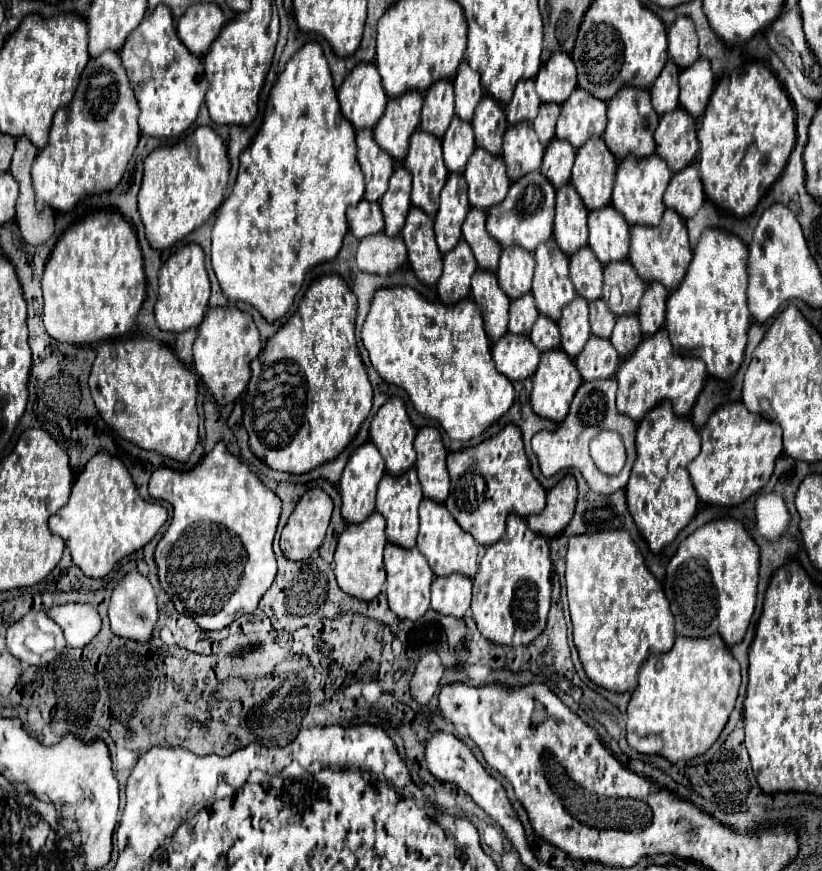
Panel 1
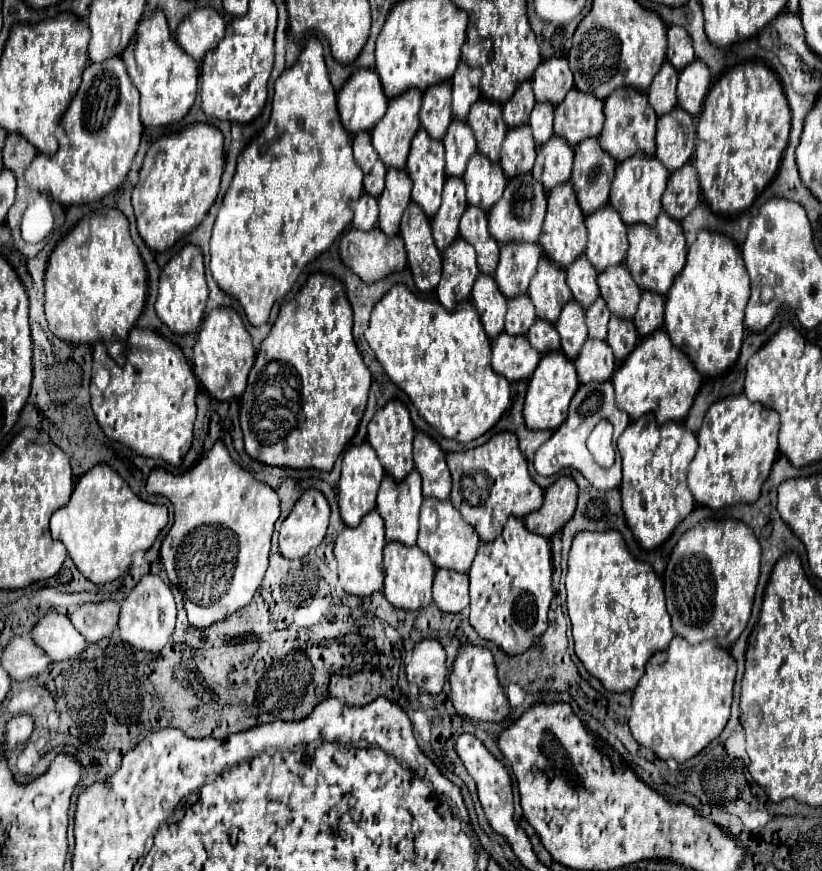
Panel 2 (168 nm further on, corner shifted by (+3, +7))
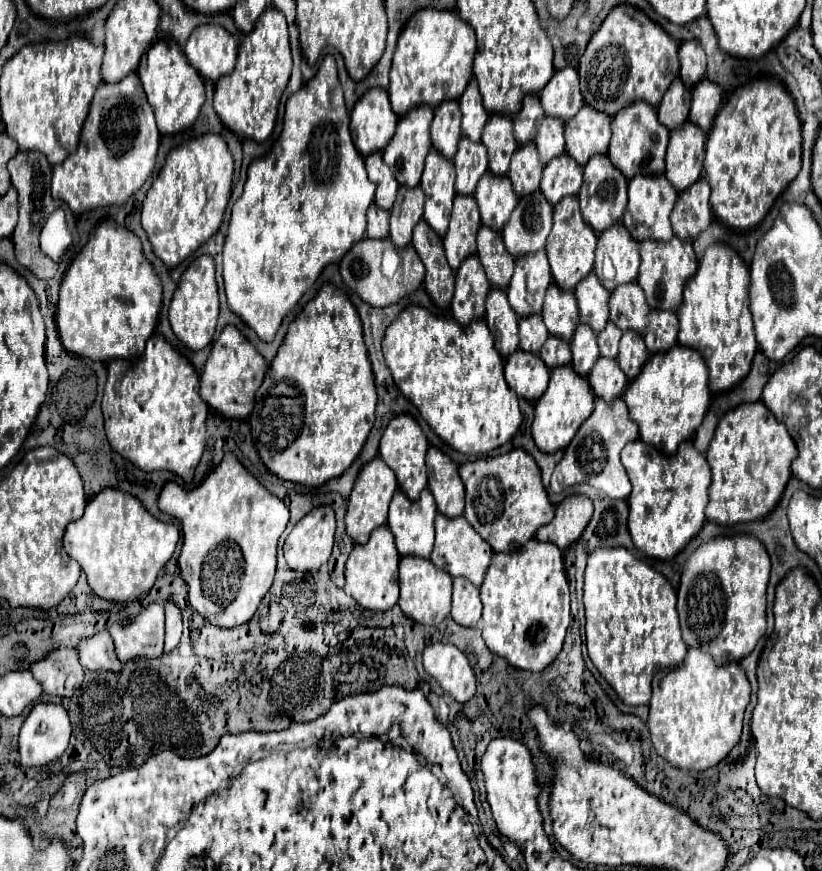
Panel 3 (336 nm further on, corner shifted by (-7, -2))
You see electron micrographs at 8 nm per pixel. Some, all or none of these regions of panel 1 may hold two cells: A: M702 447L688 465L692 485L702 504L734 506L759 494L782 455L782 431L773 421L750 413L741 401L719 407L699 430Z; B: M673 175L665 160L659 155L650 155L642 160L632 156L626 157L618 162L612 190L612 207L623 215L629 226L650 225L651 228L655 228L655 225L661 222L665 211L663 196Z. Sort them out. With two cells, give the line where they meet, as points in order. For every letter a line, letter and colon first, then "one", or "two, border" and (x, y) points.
A: one
B: one

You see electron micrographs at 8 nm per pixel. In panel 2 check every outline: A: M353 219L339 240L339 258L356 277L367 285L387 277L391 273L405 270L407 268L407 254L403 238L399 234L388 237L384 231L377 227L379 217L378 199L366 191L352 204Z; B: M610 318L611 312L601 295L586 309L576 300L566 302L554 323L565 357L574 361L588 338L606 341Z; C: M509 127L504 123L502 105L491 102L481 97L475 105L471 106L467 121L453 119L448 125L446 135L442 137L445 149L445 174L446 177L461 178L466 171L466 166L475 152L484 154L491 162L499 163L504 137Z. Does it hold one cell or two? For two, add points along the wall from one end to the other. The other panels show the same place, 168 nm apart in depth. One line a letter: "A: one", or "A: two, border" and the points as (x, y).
A: two, border (350, 227), (353, 226), (363, 230), (376, 227)
B: two, border (585, 309), (584, 321), (589, 337)
C: two, border (467, 121), (466, 123), (473, 133), (477, 151)

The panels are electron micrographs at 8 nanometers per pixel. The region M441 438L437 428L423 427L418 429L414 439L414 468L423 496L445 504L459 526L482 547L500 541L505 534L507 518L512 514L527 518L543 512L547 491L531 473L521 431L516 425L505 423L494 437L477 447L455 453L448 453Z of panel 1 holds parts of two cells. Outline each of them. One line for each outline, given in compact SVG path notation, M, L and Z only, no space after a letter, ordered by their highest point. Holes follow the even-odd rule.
M505 423L497 435L477 447L450 452L446 457L450 492L445 507L482 547L500 541L505 534L507 518L512 514L527 518L542 513L545 508L547 491L533 477L523 446L521 431L516 425Z
M437 428L418 429L414 439L414 468L422 485L424 498L444 504L450 492L450 477L446 466L446 457L449 453L441 438Z

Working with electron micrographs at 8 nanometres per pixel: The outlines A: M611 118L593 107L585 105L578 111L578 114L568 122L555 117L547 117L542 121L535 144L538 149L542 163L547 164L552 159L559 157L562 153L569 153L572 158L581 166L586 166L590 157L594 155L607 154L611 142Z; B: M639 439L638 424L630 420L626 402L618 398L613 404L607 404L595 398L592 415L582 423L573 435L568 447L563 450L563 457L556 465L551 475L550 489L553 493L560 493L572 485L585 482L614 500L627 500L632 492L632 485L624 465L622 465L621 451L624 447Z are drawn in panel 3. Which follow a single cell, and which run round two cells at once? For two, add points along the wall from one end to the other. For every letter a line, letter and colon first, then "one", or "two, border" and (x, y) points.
A: two, border (565, 122), (564, 137), (565, 151)
B: one

